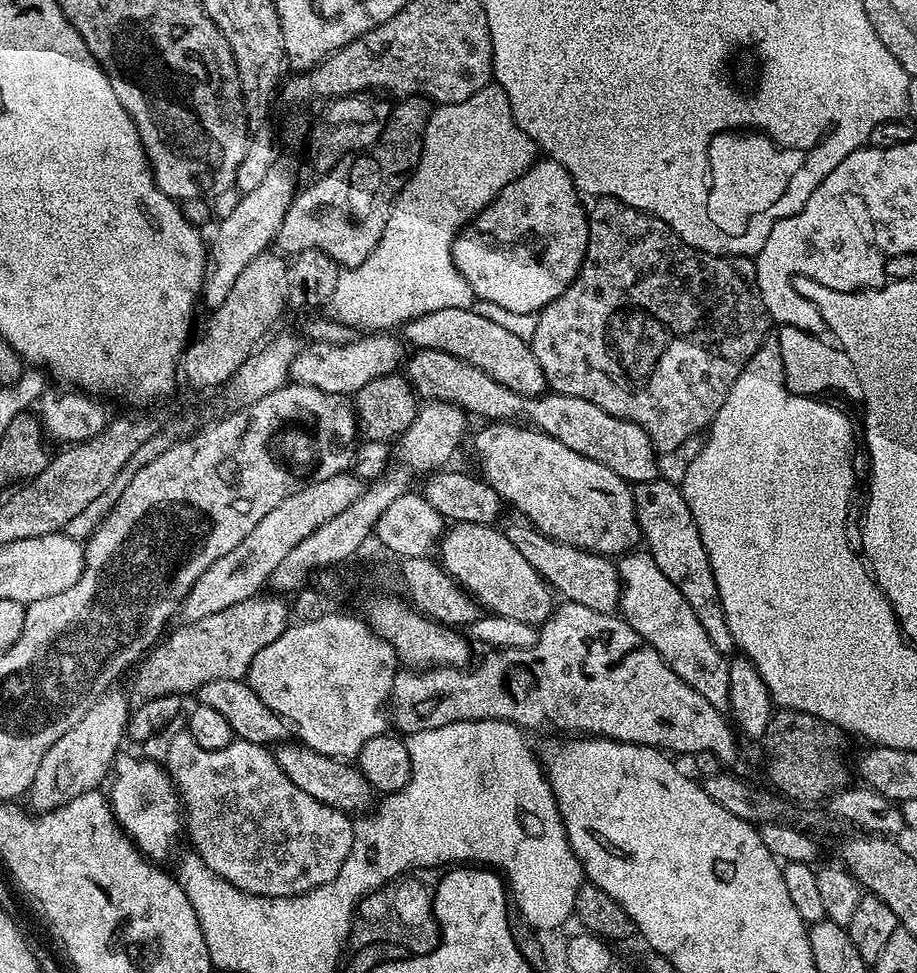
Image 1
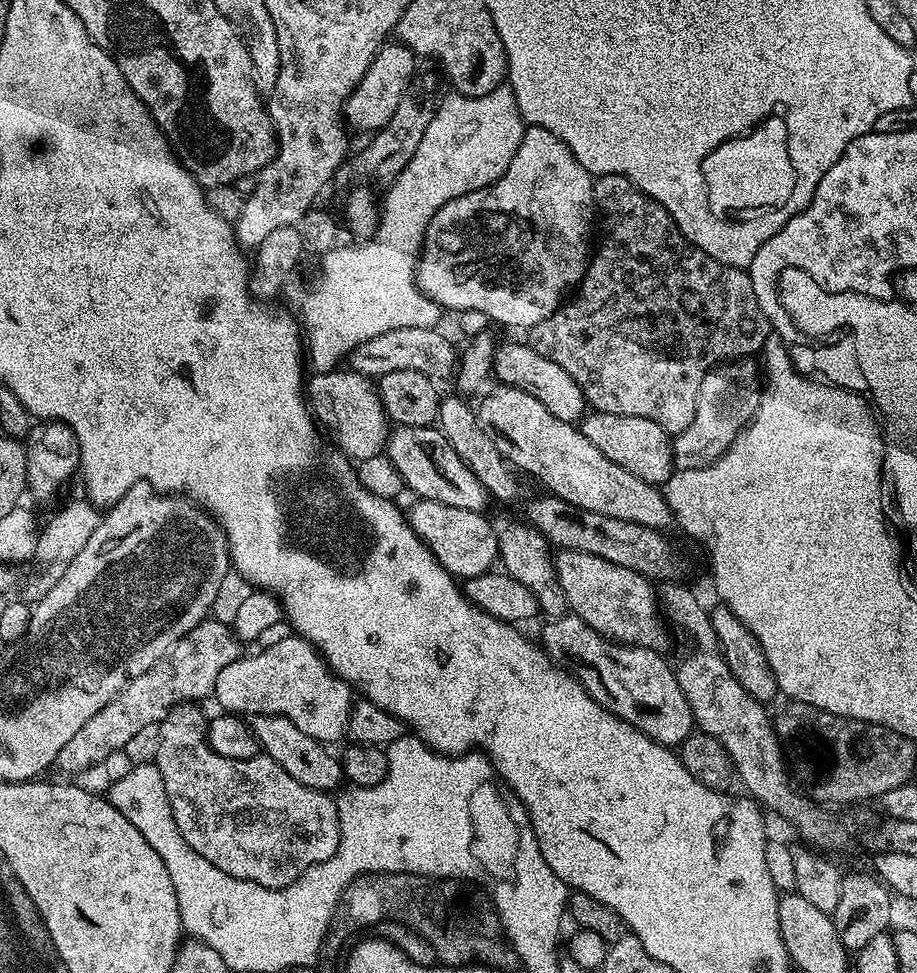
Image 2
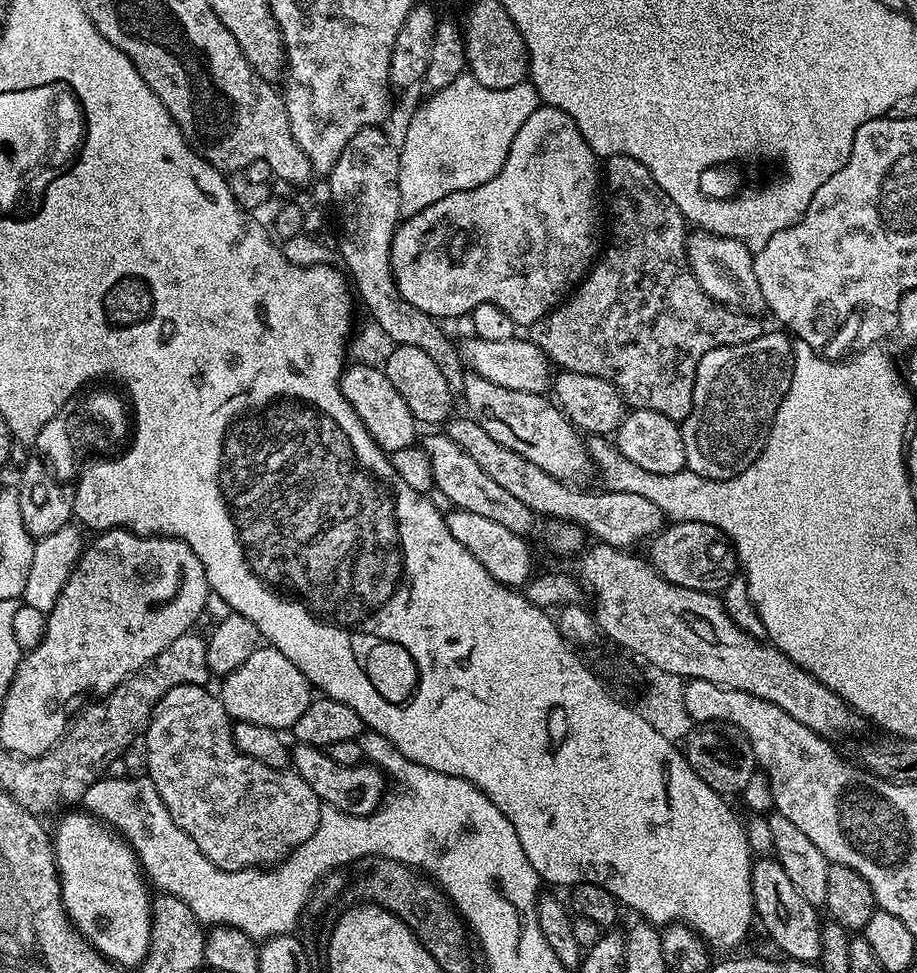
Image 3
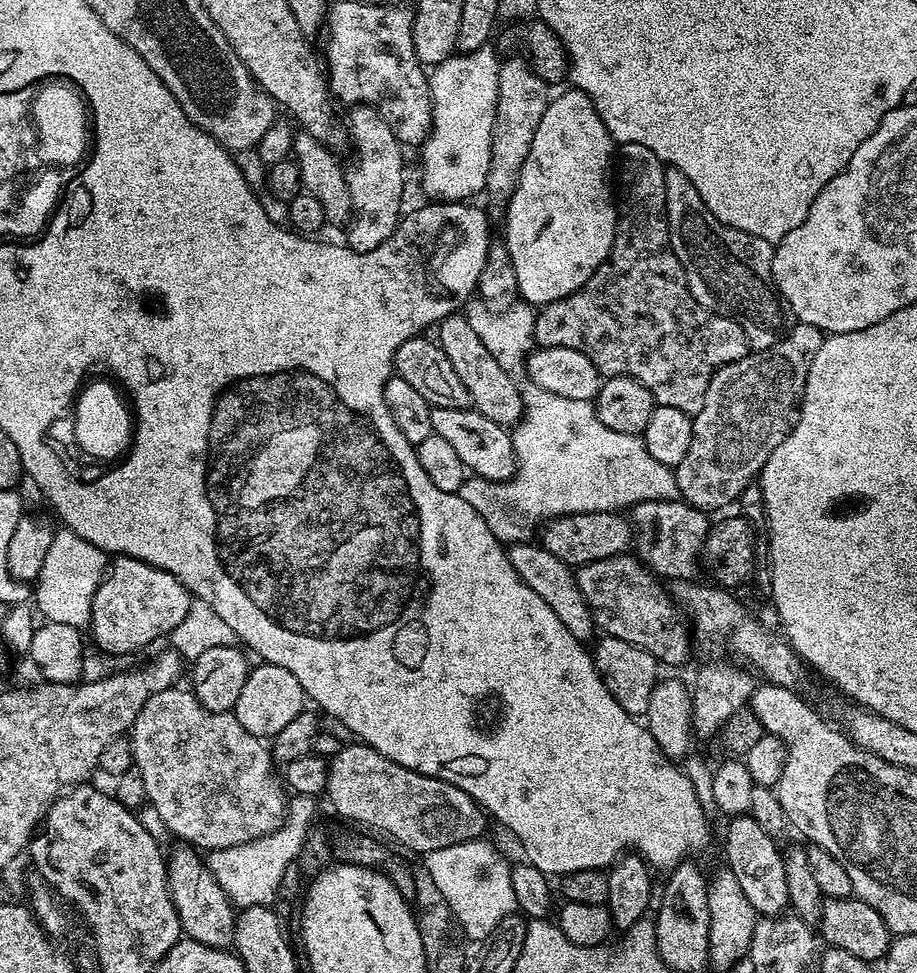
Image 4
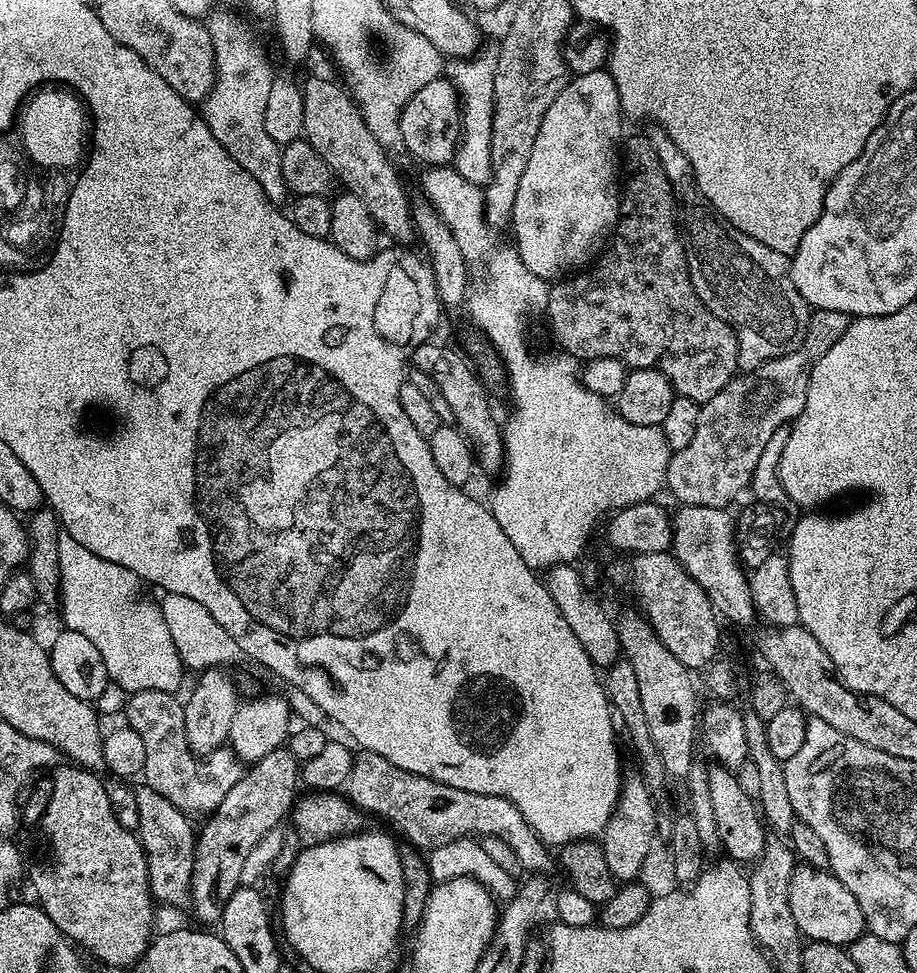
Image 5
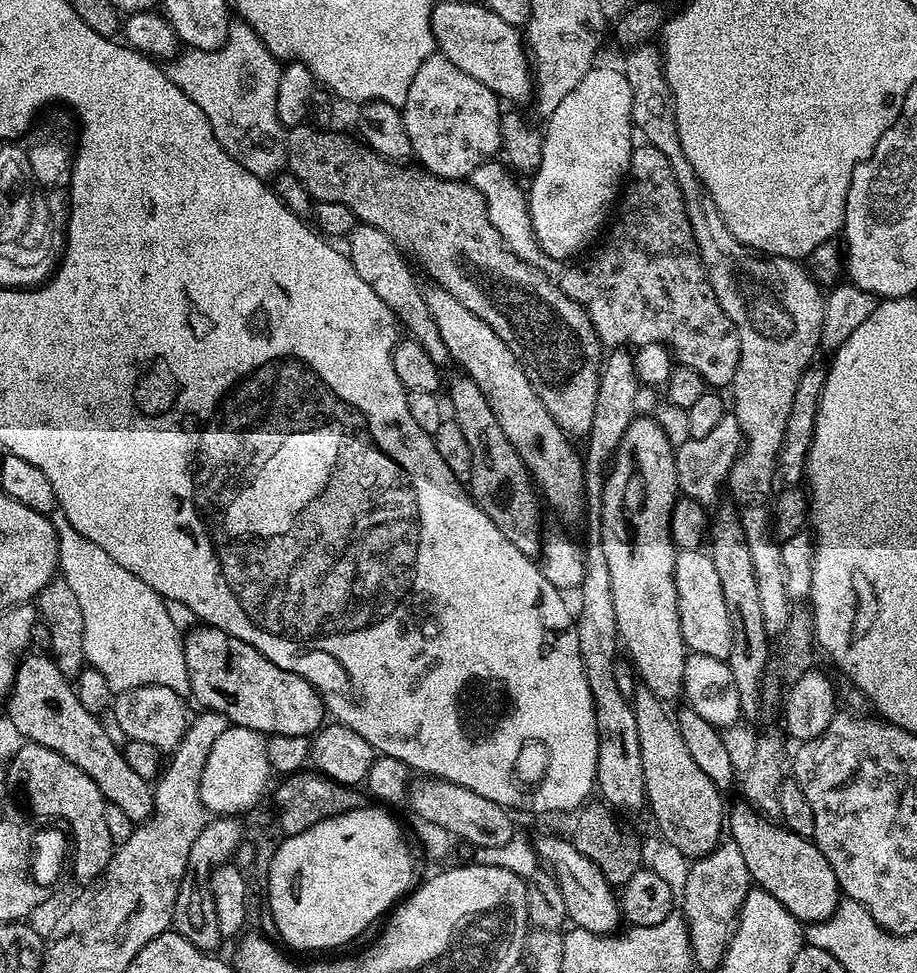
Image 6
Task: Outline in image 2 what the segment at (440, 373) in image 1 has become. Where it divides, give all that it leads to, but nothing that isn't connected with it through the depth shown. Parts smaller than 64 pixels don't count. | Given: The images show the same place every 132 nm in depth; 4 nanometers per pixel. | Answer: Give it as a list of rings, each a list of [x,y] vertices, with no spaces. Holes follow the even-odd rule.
[[[589,411],[579,421],[580,432],[610,458],[610,462],[618,462],[622,470],[630,470],[630,474],[638,474],[642,482],[662,486],[676,468],[672,457],[673,437],[658,422],[650,422],[650,418],[638,418],[626,414],[610,414],[609,412]]]

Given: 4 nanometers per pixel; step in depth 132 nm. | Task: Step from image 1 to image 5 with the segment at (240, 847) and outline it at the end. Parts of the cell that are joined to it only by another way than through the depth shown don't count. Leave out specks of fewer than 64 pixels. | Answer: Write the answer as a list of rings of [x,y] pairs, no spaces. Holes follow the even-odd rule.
[[[142,690],[129,695],[122,713],[127,727],[138,732],[145,747],[145,766],[142,780],[162,798],[174,802],[178,810],[186,814],[204,812],[211,814],[226,798],[229,781],[224,780],[224,768],[220,764],[205,762],[190,750],[186,742],[186,722],[183,703],[170,692],[162,690]]]

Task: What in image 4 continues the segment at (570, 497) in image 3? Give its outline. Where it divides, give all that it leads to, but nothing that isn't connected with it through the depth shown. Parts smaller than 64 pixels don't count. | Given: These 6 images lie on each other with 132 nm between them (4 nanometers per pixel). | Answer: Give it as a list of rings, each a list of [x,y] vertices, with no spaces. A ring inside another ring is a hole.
[[[433,408],[430,422],[433,433],[450,442],[450,447],[458,453],[458,458],[462,458],[465,469],[473,477],[503,482],[516,473],[512,434],[505,425],[486,418],[481,412],[454,408]],[[679,498],[638,502],[630,509],[635,555],[665,581],[693,579],[697,575],[696,564],[698,568],[702,560],[704,540],[708,537],[708,516],[705,509],[694,508]]]

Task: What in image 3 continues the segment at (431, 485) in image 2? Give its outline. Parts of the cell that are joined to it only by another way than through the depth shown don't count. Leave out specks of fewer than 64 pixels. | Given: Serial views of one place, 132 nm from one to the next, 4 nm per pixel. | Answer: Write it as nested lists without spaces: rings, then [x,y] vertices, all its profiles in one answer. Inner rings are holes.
[[[447,434],[440,436],[428,436],[422,440],[422,447],[425,454],[430,458],[430,470],[434,474],[434,488],[441,492],[446,499],[456,508],[465,508],[470,514],[479,514],[482,518],[490,518],[493,522],[499,522],[501,526],[506,526],[506,530],[514,530],[514,534],[525,538],[531,537],[531,532],[544,539],[544,544],[556,556],[579,557],[585,551],[586,533],[577,524],[571,524],[566,520],[555,520],[544,518],[531,512],[529,508],[514,494],[509,494],[507,490],[502,490],[470,454],[466,454],[453,442]]]

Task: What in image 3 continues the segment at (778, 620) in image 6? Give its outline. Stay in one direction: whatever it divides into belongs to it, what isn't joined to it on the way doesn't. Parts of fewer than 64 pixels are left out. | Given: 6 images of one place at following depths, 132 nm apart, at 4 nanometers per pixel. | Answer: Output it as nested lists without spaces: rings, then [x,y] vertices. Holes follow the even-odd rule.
[[[703,230],[689,231],[688,261],[694,278],[698,278],[698,286],[702,286],[702,290],[706,290],[706,294],[710,294],[710,298],[714,298],[717,305],[757,318],[765,315],[762,286],[758,286],[758,274],[754,274],[756,258],[752,249],[747,248],[741,240]]]

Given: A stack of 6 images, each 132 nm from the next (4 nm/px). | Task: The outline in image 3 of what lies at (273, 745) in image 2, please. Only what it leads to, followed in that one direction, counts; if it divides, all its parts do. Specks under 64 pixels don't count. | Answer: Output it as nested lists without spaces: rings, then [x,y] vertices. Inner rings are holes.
[[[297,743],[295,747],[290,752],[291,767],[323,803],[355,816],[368,816],[380,807],[386,792],[386,777],[379,768],[368,762],[343,768],[328,757],[327,751],[313,748],[311,744]]]

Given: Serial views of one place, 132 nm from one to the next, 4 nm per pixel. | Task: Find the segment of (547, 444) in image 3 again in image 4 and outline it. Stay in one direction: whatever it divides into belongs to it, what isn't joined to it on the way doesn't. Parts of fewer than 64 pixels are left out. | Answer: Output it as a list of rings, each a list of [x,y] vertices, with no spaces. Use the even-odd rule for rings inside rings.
[[[453,314],[441,320],[435,329],[434,336],[438,341],[441,350],[450,358],[450,366],[454,366],[454,371],[462,381],[462,386],[472,399],[471,407],[475,411],[486,414],[494,422],[505,426],[515,426],[520,423],[520,418],[524,414],[524,398],[521,389],[516,388],[513,373],[502,370],[498,362],[494,359],[494,354],[486,350],[486,345],[478,334],[474,334],[474,329],[470,326],[467,315]]]

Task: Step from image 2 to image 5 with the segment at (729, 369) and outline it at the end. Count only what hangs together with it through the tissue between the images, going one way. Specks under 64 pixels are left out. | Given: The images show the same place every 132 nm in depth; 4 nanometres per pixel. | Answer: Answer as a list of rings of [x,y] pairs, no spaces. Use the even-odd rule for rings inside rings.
[[[815,309],[808,317],[806,338],[802,338],[798,350],[751,369],[750,375],[733,376],[729,384],[722,386],[722,390],[714,394],[714,398],[701,404],[698,430],[694,430],[690,446],[686,446],[686,450],[672,452],[668,462],[666,488],[667,491],[672,491],[673,498],[680,500],[681,505],[715,508],[728,508],[731,500],[738,499],[740,491],[743,488],[745,491],[751,485],[754,466],[758,466],[758,457],[762,454],[766,441],[774,434],[774,430],[791,425],[802,414],[806,406],[806,394],[810,390],[810,374],[818,358],[822,358],[822,354],[826,354],[826,350],[830,350],[830,346],[834,346],[834,342],[838,342],[842,334],[846,334],[849,323],[850,317],[838,310]]]

